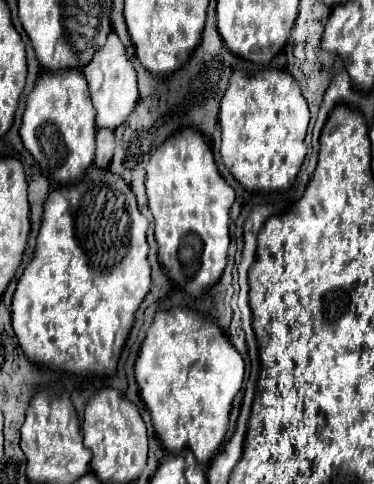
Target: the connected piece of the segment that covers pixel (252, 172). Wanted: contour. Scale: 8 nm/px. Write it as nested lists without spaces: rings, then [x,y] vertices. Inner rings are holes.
[[[265,68],[254,75],[234,71],[220,101],[220,157],[246,191],[286,191],[306,157],[308,105],[298,81],[284,69]]]

